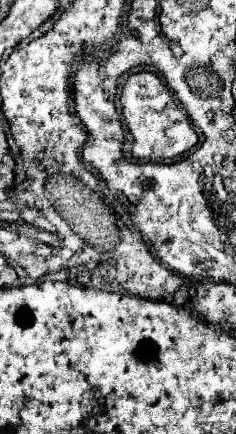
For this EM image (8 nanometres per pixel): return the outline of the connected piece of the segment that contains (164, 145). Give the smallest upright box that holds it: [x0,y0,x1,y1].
[122,72,198,160]

